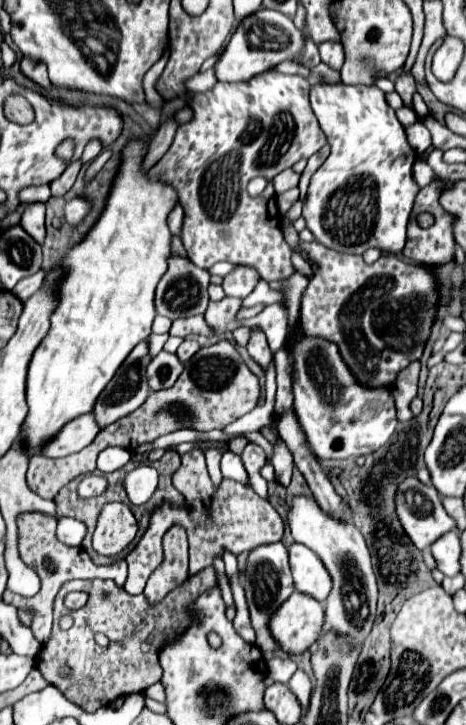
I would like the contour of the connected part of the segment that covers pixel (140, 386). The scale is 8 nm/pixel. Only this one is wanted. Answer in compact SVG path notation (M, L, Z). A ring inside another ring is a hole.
M147 341L139 343L131 353L129 357L123 361L121 369L115 373L113 381L109 381L107 389L101 391L101 397L97 397L95 405L93 405L93 415L97 417L97 427L99 429L105 429L109 427L113 421L121 419L121 417L127 417L129 413L133 413L137 407L141 407L145 403L145 399L149 397L151 389L147 385L147 377L145 377L145 369L151 361L151 355L149 355L149 349L147 349Z

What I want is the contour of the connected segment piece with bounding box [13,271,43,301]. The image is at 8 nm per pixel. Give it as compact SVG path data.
M39 271L37 275L33 275L33 277L29 277L29 279L23 279L23 281L15 287L13 293L17 293L17 297L19 297L21 301L25 301L31 293L35 293L35 291L41 287L41 283L43 283L43 273Z

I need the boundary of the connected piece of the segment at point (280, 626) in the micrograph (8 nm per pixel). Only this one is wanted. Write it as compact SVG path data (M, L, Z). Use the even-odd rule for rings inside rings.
M293 593L273 617L269 631L279 649L289 655L307 651L319 637L323 627L323 605L305 593Z

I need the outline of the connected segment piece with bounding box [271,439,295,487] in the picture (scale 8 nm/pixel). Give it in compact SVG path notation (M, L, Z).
M279 439L279 445L275 447L275 455L273 455L273 461L271 465L275 467L275 481L283 487L289 485L291 481L291 475L293 475L293 457L289 453L289 449L283 445L283 441Z

